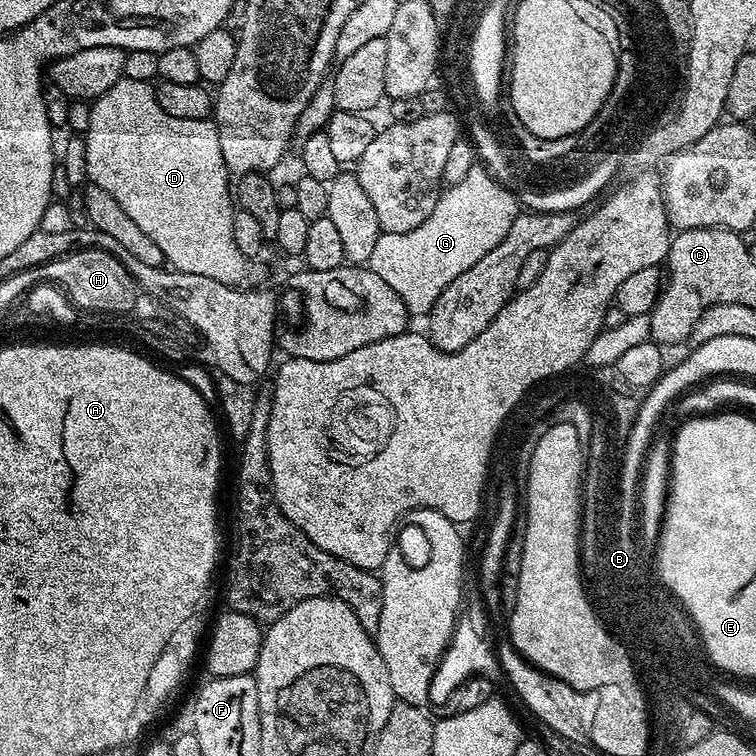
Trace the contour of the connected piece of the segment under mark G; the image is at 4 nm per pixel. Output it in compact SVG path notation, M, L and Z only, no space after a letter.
M441 193L430 218L406 234L381 232L374 254L370 254L367 267L371 268L408 308L413 317L427 317L434 302L458 274L463 274L498 246L508 236L509 220L474 220L474 208L456 208L456 196Z

